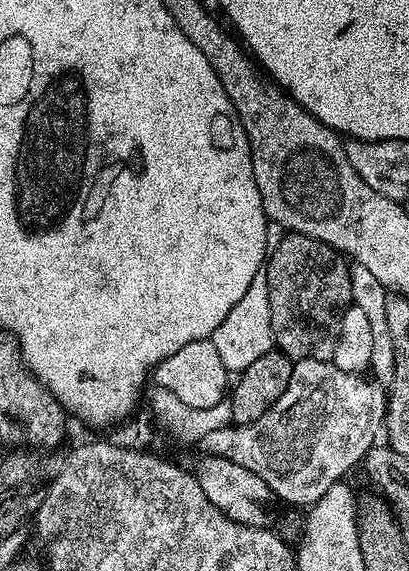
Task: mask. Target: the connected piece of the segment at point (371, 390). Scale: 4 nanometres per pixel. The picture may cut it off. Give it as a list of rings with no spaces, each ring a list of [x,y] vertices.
[[[306,359],[305,361],[298,361],[293,364],[292,374],[290,375],[290,387],[286,387],[286,391],[282,391],[282,395],[272,404],[266,411],[266,415],[262,415],[262,419],[258,419],[254,423],[248,425],[227,425],[219,428],[218,431],[210,431],[209,434],[204,435],[203,439],[199,441],[199,448],[204,449],[207,456],[220,457],[230,459],[239,466],[246,467],[247,470],[253,471],[260,479],[262,479],[272,490],[272,493],[278,499],[284,499],[290,505],[296,507],[303,506],[306,509],[311,507],[314,502],[322,497],[336,483],[346,477],[346,473],[356,464],[359,465],[377,442],[377,435],[379,435],[382,426],[385,424],[385,406],[386,396],[384,397],[385,390],[381,388],[375,380],[369,379],[367,376],[358,373],[347,373],[332,364],[331,361],[315,361],[314,359]]]

